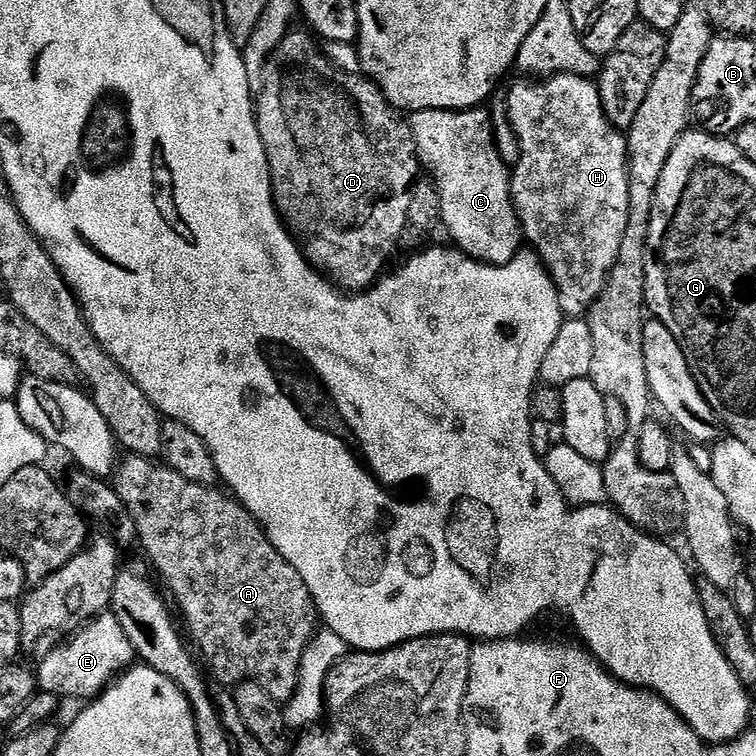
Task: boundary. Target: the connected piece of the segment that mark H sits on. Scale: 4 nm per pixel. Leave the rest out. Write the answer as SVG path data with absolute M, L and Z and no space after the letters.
M562 72L547 78L524 78L521 84L512 88L508 96L508 120L516 131L516 140L520 143L520 161L512 172L512 202L516 206L516 214L520 217L520 227L525 241L528 240L537 256L544 261L544 267L552 276L556 289L560 295L560 309L565 317L580 318L591 309L599 300L608 285L608 276L614 270L614 266L620 261L623 239L626 238L626 226L630 218L630 186L628 185L628 138L621 129L615 128L608 121L608 116L602 106L600 89L595 79L586 76L572 76L569 72Z

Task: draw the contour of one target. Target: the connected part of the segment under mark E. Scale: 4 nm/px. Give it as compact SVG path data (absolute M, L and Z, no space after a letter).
M101 614L89 621L68 641L55 645L36 670L37 685L43 692L52 693L60 698L95 699L108 685L125 670L137 663L136 648L126 638L126 630L111 614Z

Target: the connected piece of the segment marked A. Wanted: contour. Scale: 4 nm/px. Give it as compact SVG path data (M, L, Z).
M128 454L128 455L125 455L125 456L124 456L124 457L123 457L123 459L121 459L121 460L120 460L120 461L119 461L119 464L118 464L118 469L117 469L117 472L116 472L116 473L115 473L115 476L114 476L114 487L115 487L115 489L116 489L116 493L118 493L118 494L119 494L119 496L120 496L120 497L121 497L121 498L122 498L122 502L123 502L123 503L124 503L124 504L125 504L125 506L126 506L126 507L128 507L128 512L129 512L129 513L130 513L130 515L132 515L132 517L133 517L133 518L134 518L134 526L135 526L135 527L136 527L136 534L137 534L137 537L138 537L138 542L139 542L139 545L140 545L140 546L142 546L142 545L143 545L143 546L144 546L144 550L145 550L145 552L146 552L146 553L147 553L147 554L148 554L148 556L149 556L149 558L150 558L150 559L152 559L152 564L153 564L153 566L154 566L154 567L156 567L156 572L157 572L157 573L156 573L156 572L155 572L155 575L156 575L156 576L157 576L157 577L159 577L159 576L158 576L158 575L160 575L160 576L161 576L161 578L162 578L162 579L164 579L164 582L165 582L165 584L166 584L166 585L167 585L167 586L168 586L168 588L169 588L169 590L170 590L170 591L172 591L172 596L173 596L173 597L172 597L172 596L171 596L171 599L172 599L172 600L173 600L173 601L174 601L174 604L175 604L175 600L174 600L174 599L176 599L176 604L177 604L177 605L176 605L176 604L175 604L175 607L176 607L176 608L177 608L177 609L178 609L178 612L179 612L179 608L178 608L178 607L180 607L180 612L181 612L181 614L182 614L182 615L184 615L184 624L185 624L185 625L184 625L184 624L183 624L183 627L184 627L184 628L185 628L185 629L186 629L186 632L187 632L187 628L186 628L186 627L188 627L188 632L189 632L189 633L188 633L188 632L187 632L187 635L188 635L188 636L189 636L189 637L190 637L190 640L191 640L191 636L190 636L190 635L192 635L192 640L193 640L193 641L192 641L192 640L191 640L191 643L192 643L192 644L193 644L193 645L195 645L195 644L194 644L194 643L196 643L196 644L197 644L197 646L198 646L198 647L200 647L200 652L201 652L201 653L200 653L200 652L199 652L199 655L200 655L200 656L201 656L201 657L202 657L202 660L203 660L203 656L202 656L202 655L204 655L204 660L205 660L205 661L204 661L204 660L203 660L203 663L204 663L204 664L205 664L205 665L206 665L206 668L207 668L207 664L206 664L206 663L208 663L208 668L209 668L209 669L208 669L208 668L207 668L207 671L208 671L208 672L209 672L209 673L211 673L211 672L210 672L210 671L212 671L212 672L213 672L213 674L214 674L214 675L216 675L216 676L217 676L217 678L218 678L218 679L220 679L220 680L221 680L221 682L222 682L222 683L224 683L224 686L239 686L239 685L241 685L241 684L243 684L243 683L245 683L245 682L255 682L255 683L258 683L258 684L261 684L261 686L263 686L263 687L264 687L264 688L265 688L265 689L266 689L266 690L267 690L267 692L269 692L269 693L270 693L270 694L271 694L271 696L272 696L272 697L273 697L273 698L274 698L274 699L276 699L276 700L278 700L278 701L281 701L281 702L288 702L288 701L289 701L289 700L290 700L290 699L291 699L291 697L292 697L292 696L293 696L293 695L295 695L295 694L296 694L296 690L297 690L297 688L298 688L298 686L299 686L299 680L300 680L300 676L299 676L299 668L300 668L300 663L301 663L301 662L302 662L302 658L303 658L303 654L304 654L304 652L305 652L305 651L307 651L307 650L308 650L308 649L309 649L309 648L310 648L310 645L311 645L311 643L312 643L312 641L313 641L313 637L314 637L314 636L316 636L316 634L317 634L317 632L318 632L318 613L317 613L317 611L316 611L316 603L315 603L315 602L314 602L314 598L313 598L313 597L312 597L312 595L311 595L311 594L310 594L310 590L306 590L306 582L302 582L302 574L298 574L298 570L294 570L294 566L290 566L290 562L286 562L286 558L282 558L282 554L278 554L278 550L277 550L277 549L276 549L276 547L274 547L274 546L273 546L273 545L272 545L272 543L271 543L271 542L270 542L270 538L269 538L269 537L268 537L268 535L266 535L266 534L265 534L265 533L264 533L264 529L263 529L263 528L261 528L261 527L260 527L260 525L259 525L259 524L257 524L257 523L256 523L256 519L254 519L254 517L253 517L253 516L252 516L252 515L250 515L250 513L248 513L248 511L246 511L246 509L244 509L244 508L243 508L243 506L241 506L241 505L240 505L240 501L239 501L239 500L237 500L237 499L235 499L235 498L233 498L233 497L232 497L232 496L231 496L231 495L228 495L228 494L225 494L225 493L224 493L224 492L223 492L223 491L221 491L221 492L222 492L222 493L220 493L220 492L219 492L219 490L218 490L218 489L219 489L219 487L216 487L216 486L209 486L209 485L207 485L207 484L195 484L195 483L194 483L194 482L190 482L190 481L189 481L189 480L187 480L187 479L186 479L186 478L182 478L182 474L178 474L178 473L177 473L177 472L175 472L175 471L174 471L174 469L172 469L172 468L169 468L169 467L168 467L168 465L167 465L167 463L164 463L164 462L157 462L157 461L156 461L156 460L155 460L155 459L152 459L152 458L149 458L149 457L146 457L146 456L133 456L133 455L131 455L131 454Z

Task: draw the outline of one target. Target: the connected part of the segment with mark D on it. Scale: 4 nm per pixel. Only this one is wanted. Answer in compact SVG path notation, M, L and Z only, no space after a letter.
M308 36L302 37L297 42L296 48L281 46L270 57L262 81L264 89L261 92L259 89L258 99L254 104L256 125L268 155L268 169L272 175L272 197L276 200L276 211L280 213L280 219L284 221L288 231L292 233L296 243L299 244L304 259L317 272L327 277L335 287L348 294L359 294L371 288L380 279L385 271L384 263L387 262L388 255L395 250L400 236L402 240L405 235L408 227L408 215L410 214L410 198L412 197L413 187L421 175L422 165L420 156L416 152L414 134L409 121L402 118L401 113L385 101L384 93L376 87L371 79L355 72L343 72L342 69L335 68L332 61L321 49L319 52L318 49L312 48L313 37Z

